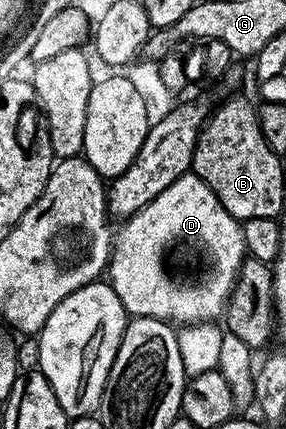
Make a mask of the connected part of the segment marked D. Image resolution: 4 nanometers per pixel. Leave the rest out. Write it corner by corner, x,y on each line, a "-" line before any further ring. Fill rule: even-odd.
189,172
174,180
166,192
150,200
150,204
143,206
121,226
124,227
115,235
112,248
110,285
129,315
162,318
176,324
207,322
223,315
232,288
236,285
240,265
246,257
242,225
234,216
230,216
230,212
226,212
226,208
222,208
218,196
214,196
211,188
197,174
-
168,242
170,246
164,252
164,258
160,258
160,252

